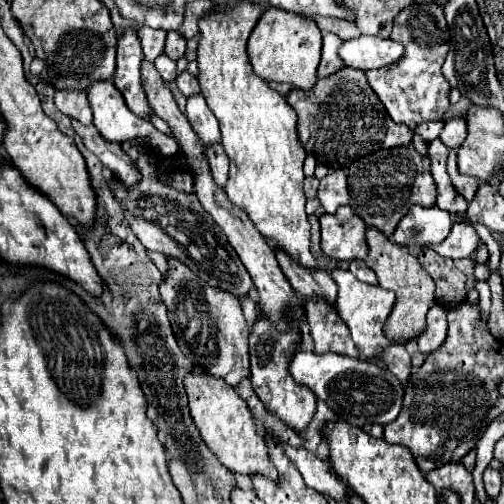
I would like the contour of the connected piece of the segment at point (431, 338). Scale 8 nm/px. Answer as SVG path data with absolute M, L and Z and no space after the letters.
M435 303L429 313L427 313L427 329L419 335L417 343L419 343L419 351L425 355L431 355L433 351L437 351L447 337L447 321L445 321L447 311Z

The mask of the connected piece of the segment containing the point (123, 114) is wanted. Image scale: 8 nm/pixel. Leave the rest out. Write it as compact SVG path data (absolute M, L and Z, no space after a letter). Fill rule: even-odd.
M103 81L103 83L93 83L87 91L87 97L89 97L89 105L91 105L91 111L93 111L93 125L97 127L99 135L111 143L123 143L123 141L129 141L129 139L135 139L135 137L147 138L150 142L151 150L161 155L161 157L173 157L177 153L177 145L173 141L172 137L161 133L155 129L149 121L145 119L139 119L137 115L133 115L129 109L127 109L127 103L123 99L123 95L119 93L119 89L113 85L113 81Z

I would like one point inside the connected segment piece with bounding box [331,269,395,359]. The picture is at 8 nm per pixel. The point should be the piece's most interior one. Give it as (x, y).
(364, 308)

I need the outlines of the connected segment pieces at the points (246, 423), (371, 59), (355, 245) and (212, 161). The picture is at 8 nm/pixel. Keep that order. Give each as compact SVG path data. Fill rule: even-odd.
M193 371L185 379L185 389L189 395L189 411L191 417L205 441L205 445L211 449L211 453L217 455L217 459L235 473L241 475L263 475L275 483L279 483L277 469L269 459L265 437L259 435L255 419L251 411L247 409L247 403L235 393L233 387L227 387L223 379L215 379L211 375Z
M361 35L357 39L345 41L339 49L339 55L345 65L355 67L359 71L383 69L395 65L403 57L403 45L391 39Z
M339 207L333 215L325 213L319 217L321 223L321 249L327 257L351 261L365 259L369 253L365 233L367 225L351 207Z
M213 147L211 151L205 151L205 157L207 157L207 163L209 163L209 169L211 169L211 175L213 175L213 181L219 185L219 187L225 187L227 179L229 179L229 159L223 151L223 147Z

